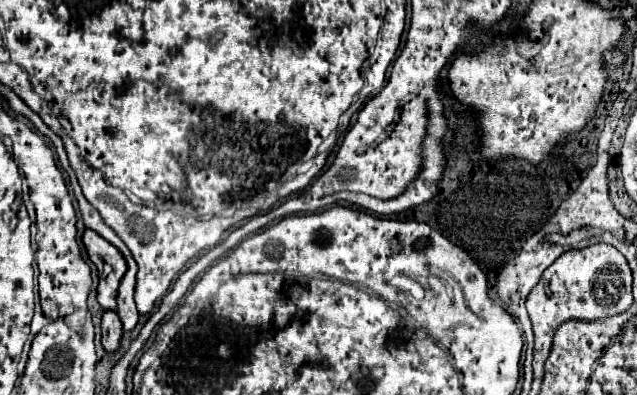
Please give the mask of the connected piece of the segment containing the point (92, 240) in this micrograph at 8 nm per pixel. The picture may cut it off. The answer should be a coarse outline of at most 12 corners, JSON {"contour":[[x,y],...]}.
{"contour":[[94,230],[82,240],[98,268],[98,304],[116,310],[128,270],[118,248]]}

